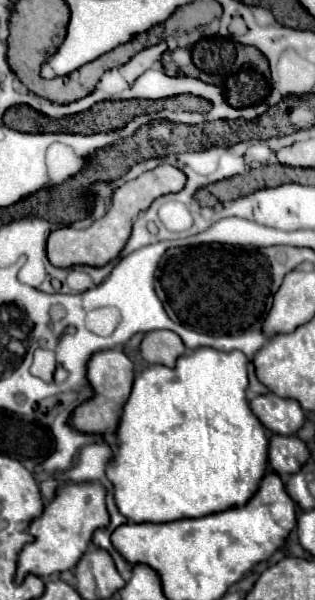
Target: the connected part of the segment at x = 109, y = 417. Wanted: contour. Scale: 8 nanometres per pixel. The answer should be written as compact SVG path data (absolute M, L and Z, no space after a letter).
M121 349L97 351L87 363L87 381L93 389L93 397L79 403L71 415L69 425L85 435L111 435L119 425L119 415L133 385L133 363Z

